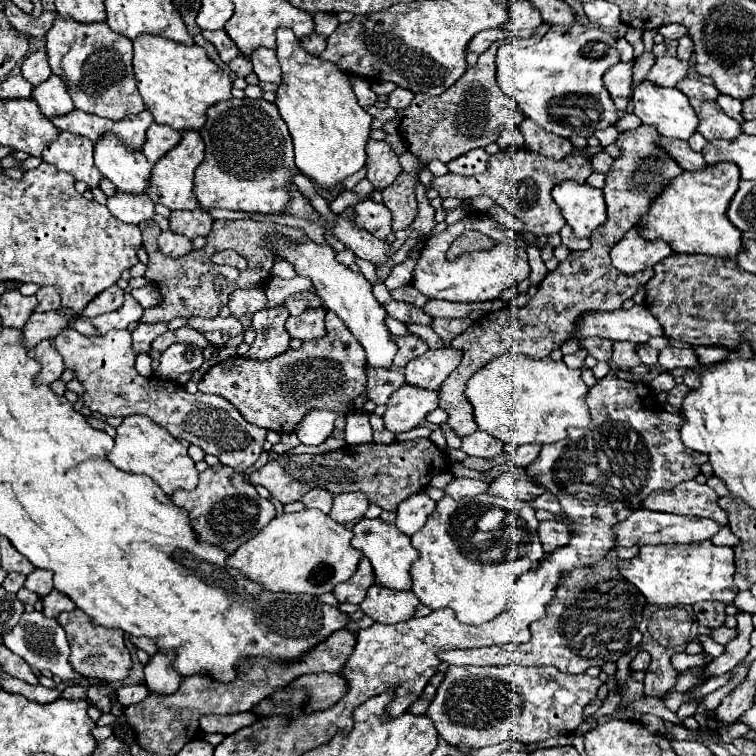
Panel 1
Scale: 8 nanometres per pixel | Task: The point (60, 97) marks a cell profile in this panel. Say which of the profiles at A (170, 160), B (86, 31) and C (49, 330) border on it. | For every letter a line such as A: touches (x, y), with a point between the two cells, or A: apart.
A: apart
B: touches (66, 88)
C: apart

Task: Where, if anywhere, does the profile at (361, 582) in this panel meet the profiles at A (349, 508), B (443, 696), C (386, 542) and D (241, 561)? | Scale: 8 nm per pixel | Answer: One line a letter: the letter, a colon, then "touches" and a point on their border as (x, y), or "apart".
A: apart
B: apart
C: touches (371, 567)
D: touches (348, 577)

